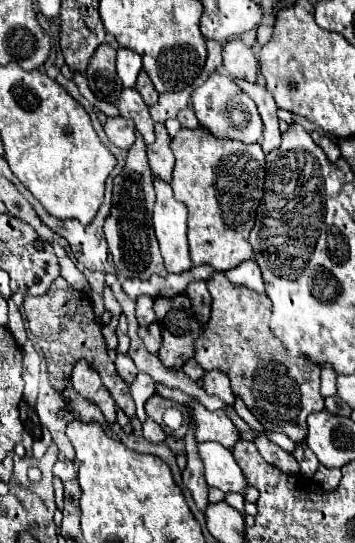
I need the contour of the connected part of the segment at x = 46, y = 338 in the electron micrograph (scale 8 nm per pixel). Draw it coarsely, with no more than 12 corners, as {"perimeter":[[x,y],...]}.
{"perimeter":[[62,277],[24,297],[50,385],[64,391],[86,359],[116,405],[136,417],[90,297]]}

